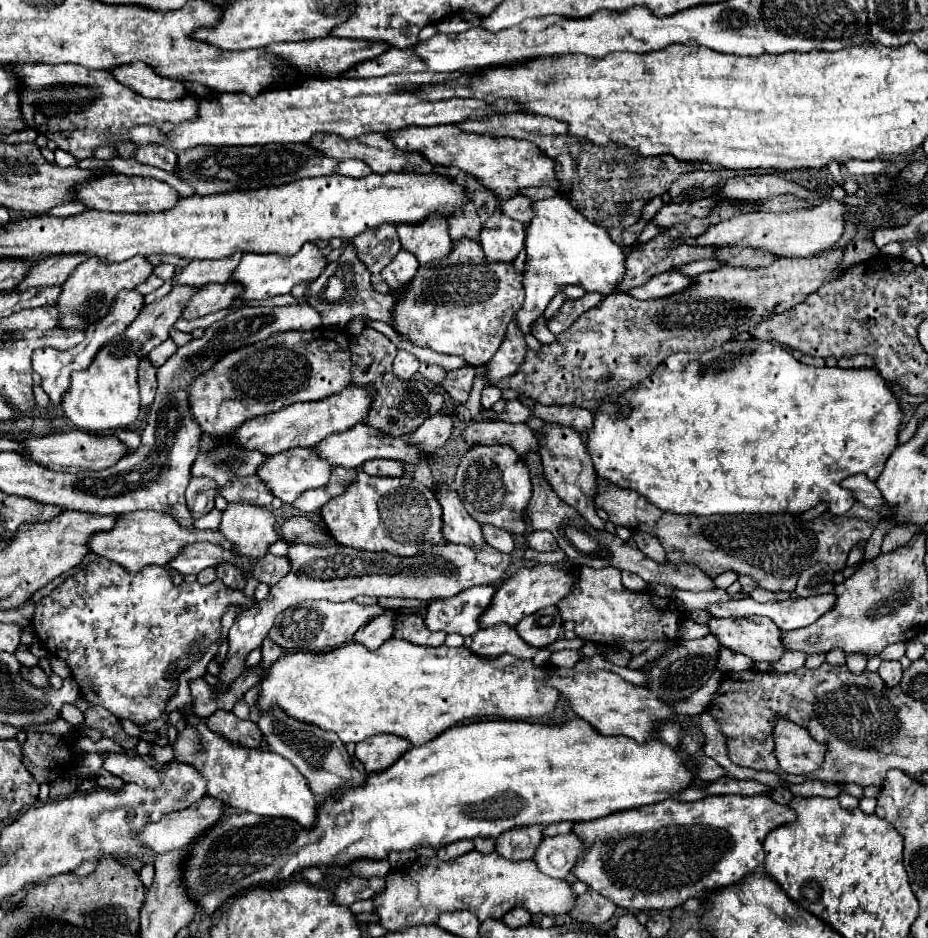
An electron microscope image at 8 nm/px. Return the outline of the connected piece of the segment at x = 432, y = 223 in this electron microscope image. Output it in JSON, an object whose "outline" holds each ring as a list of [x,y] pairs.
{"outline":[[[430,214],[422,226],[396,226],[404,250],[412,252],[420,264],[444,258],[452,240],[448,236],[448,222],[440,214]]]}

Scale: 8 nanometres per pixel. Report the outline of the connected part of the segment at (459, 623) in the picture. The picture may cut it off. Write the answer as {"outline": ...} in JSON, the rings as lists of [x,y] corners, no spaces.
{"outline":[[[474,586],[458,596],[446,600],[434,600],[426,608],[426,626],[434,632],[472,636],[480,630],[478,618],[488,610],[494,596],[492,586]]]}

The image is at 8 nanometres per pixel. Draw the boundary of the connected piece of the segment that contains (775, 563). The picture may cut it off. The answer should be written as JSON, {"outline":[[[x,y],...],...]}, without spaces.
{"outline":[[[614,484],[600,486],[594,496],[596,508],[606,510],[614,526],[630,526],[640,532],[656,536],[670,562],[688,562],[700,566],[706,574],[716,578],[718,574],[732,570],[736,574],[746,574],[758,582],[764,590],[774,592],[794,592],[796,580],[802,574],[802,566],[808,568],[816,562],[830,564],[836,572],[844,568],[848,550],[854,544],[844,544],[844,540],[868,540],[878,526],[878,512],[854,502],[850,512],[834,516],[824,512],[814,520],[802,520],[800,514],[736,514],[736,516],[694,516],[694,514],[670,514],[658,510],[654,504],[646,502],[634,490],[624,490]]]}

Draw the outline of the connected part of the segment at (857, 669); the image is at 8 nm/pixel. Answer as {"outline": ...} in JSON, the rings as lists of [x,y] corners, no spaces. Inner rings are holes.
{"outline":[[[856,653],[846,656],[846,666],[854,674],[860,674],[866,669],[867,658],[862,653]]]}

